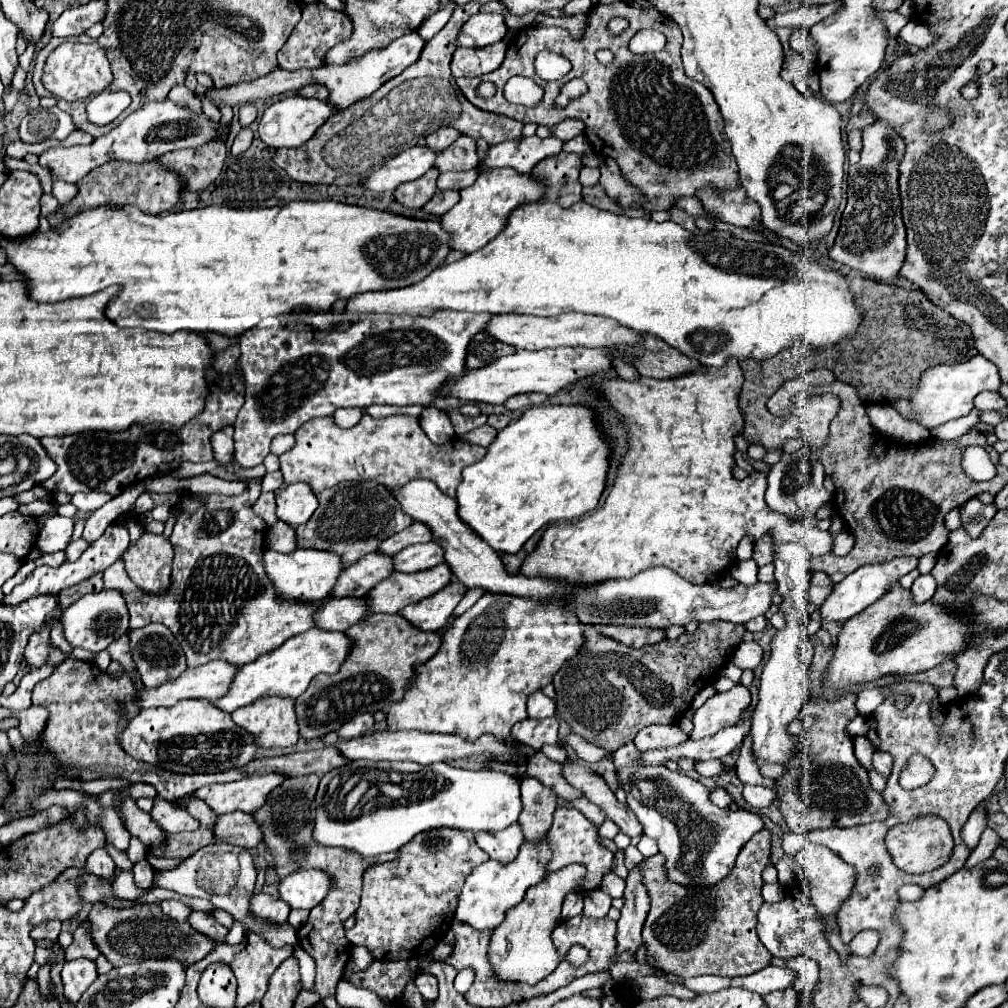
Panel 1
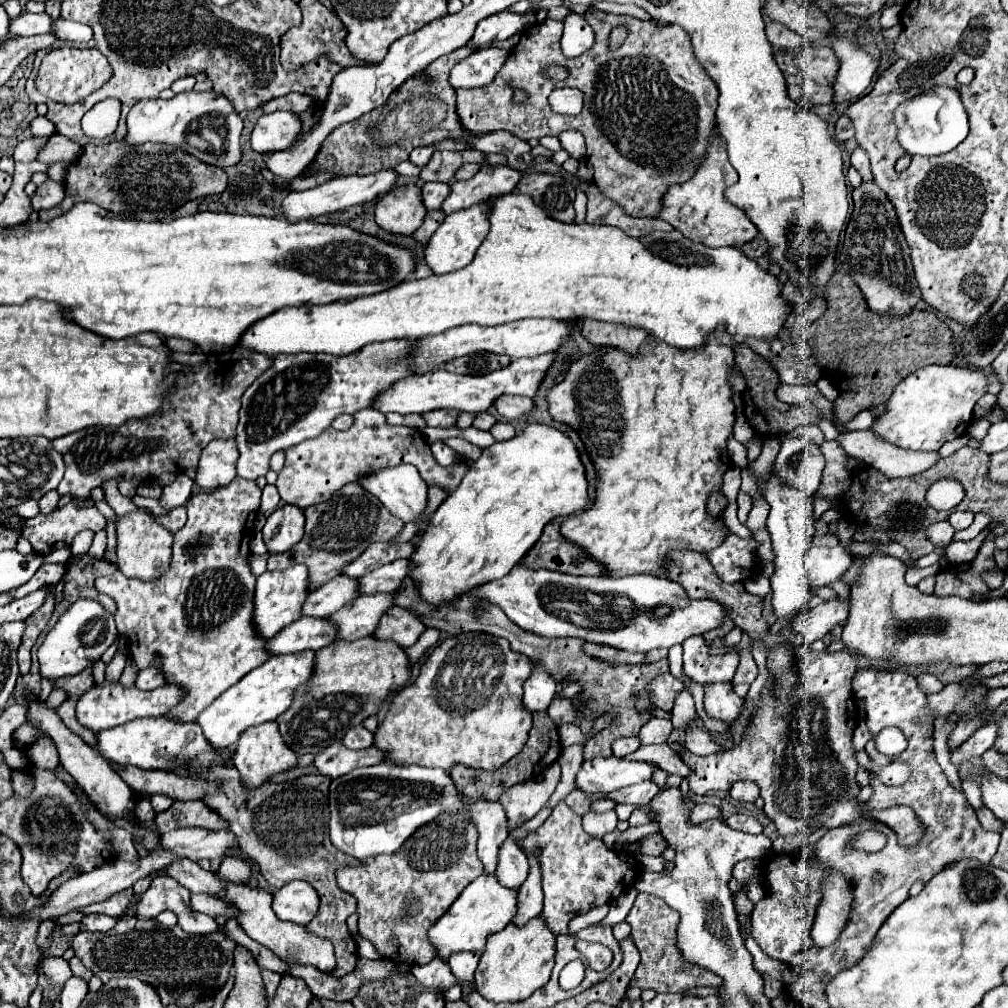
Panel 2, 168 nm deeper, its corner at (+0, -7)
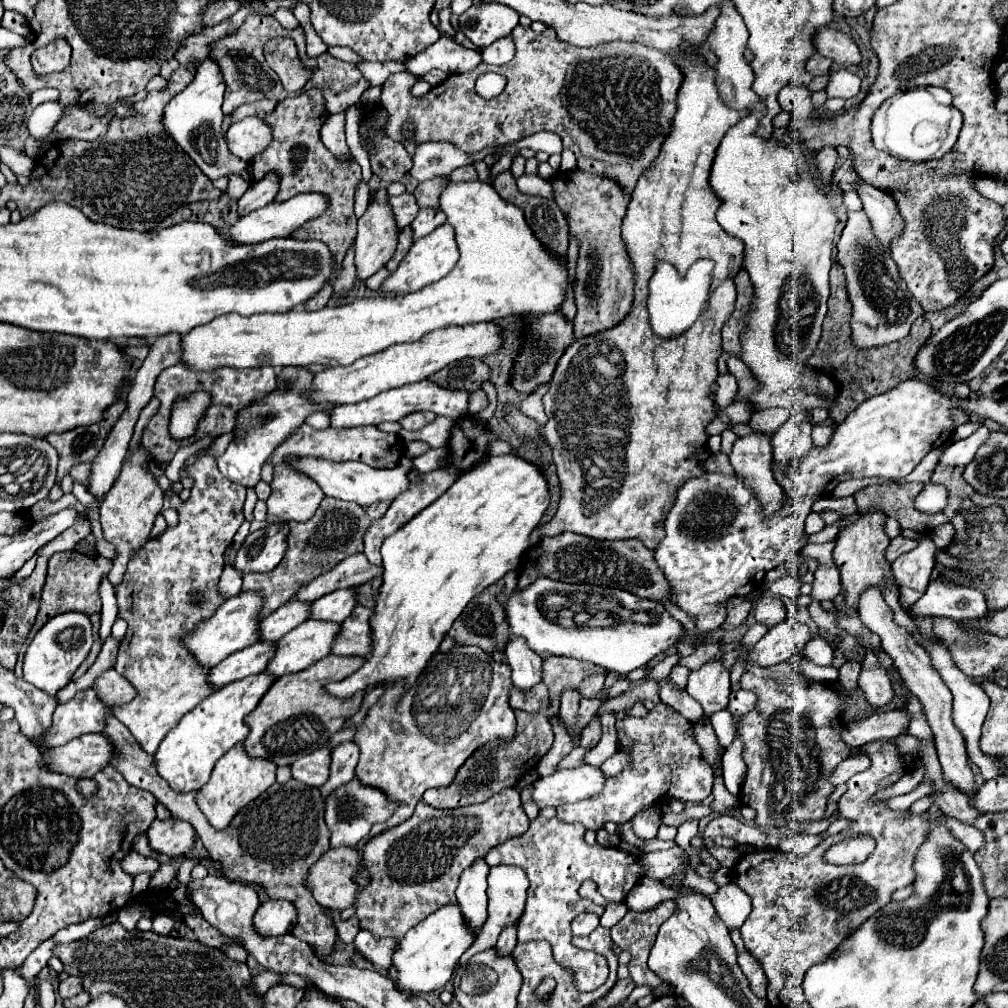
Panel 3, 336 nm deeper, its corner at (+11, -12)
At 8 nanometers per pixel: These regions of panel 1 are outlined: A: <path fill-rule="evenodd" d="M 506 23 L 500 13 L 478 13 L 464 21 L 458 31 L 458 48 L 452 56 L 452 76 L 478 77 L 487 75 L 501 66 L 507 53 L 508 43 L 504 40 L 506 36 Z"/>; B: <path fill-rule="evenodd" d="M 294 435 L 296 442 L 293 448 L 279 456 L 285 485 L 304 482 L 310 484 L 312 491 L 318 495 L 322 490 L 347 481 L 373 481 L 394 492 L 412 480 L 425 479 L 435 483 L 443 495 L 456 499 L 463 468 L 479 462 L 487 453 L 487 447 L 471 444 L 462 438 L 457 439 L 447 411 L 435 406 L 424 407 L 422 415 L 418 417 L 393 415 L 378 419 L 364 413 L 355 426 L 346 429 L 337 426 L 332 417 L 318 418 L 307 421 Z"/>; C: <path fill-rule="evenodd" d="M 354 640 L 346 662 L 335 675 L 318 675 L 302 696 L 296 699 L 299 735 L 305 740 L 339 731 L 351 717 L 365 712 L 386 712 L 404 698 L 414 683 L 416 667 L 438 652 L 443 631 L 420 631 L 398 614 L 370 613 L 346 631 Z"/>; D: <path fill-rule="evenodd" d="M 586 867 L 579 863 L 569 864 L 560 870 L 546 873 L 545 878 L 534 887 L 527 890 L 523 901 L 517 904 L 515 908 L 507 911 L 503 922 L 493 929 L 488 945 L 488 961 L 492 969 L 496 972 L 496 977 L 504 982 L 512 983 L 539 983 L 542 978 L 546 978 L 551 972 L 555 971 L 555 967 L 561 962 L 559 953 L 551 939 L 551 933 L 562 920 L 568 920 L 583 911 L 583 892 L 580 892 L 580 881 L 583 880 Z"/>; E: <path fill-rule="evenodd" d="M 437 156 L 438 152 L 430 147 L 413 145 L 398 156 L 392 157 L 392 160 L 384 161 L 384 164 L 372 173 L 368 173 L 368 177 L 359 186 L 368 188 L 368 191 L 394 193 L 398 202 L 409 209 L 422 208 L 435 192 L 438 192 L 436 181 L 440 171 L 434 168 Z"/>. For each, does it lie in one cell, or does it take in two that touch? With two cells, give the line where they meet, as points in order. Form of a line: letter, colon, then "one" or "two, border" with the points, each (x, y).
A: two, border (502, 41), (495, 41), (481, 47), (458, 47)
B: two, border (418, 417), (420, 427), (434, 443), (439, 444), (450, 439), (457, 439)
C: one
D: two, border (579, 892), (570, 893), (563, 900), (559, 909), (562, 919)
E: two, border (433, 167), (418, 177), (401, 183), (394, 192)

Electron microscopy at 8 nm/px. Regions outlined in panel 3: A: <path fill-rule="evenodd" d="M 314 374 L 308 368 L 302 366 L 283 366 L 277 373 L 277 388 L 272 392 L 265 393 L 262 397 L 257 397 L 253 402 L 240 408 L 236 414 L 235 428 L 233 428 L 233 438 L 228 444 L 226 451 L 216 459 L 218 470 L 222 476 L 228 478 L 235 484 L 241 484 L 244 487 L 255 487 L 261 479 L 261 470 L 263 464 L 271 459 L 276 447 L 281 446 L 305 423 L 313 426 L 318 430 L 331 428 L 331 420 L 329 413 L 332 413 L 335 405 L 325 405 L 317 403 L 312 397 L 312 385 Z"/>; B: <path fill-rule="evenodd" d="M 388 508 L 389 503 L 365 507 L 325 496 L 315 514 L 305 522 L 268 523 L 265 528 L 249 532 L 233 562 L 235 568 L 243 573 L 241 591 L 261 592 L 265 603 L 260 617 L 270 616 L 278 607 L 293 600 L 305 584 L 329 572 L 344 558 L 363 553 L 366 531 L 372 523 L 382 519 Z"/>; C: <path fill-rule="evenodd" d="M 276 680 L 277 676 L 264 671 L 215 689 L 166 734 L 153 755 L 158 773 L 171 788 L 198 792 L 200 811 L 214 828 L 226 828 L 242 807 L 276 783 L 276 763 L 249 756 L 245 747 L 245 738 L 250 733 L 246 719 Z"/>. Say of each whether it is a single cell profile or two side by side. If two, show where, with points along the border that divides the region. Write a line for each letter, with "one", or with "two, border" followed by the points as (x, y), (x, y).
A: two, border (328, 414), (324, 411), (316, 411), (306, 422)
B: two, border (288, 523), (286, 538), (288, 545), (282, 559), (269, 571), (251, 571), (243, 575)
C: two, border (244, 741), (236, 743), (215, 764), (207, 782), (196, 790)

